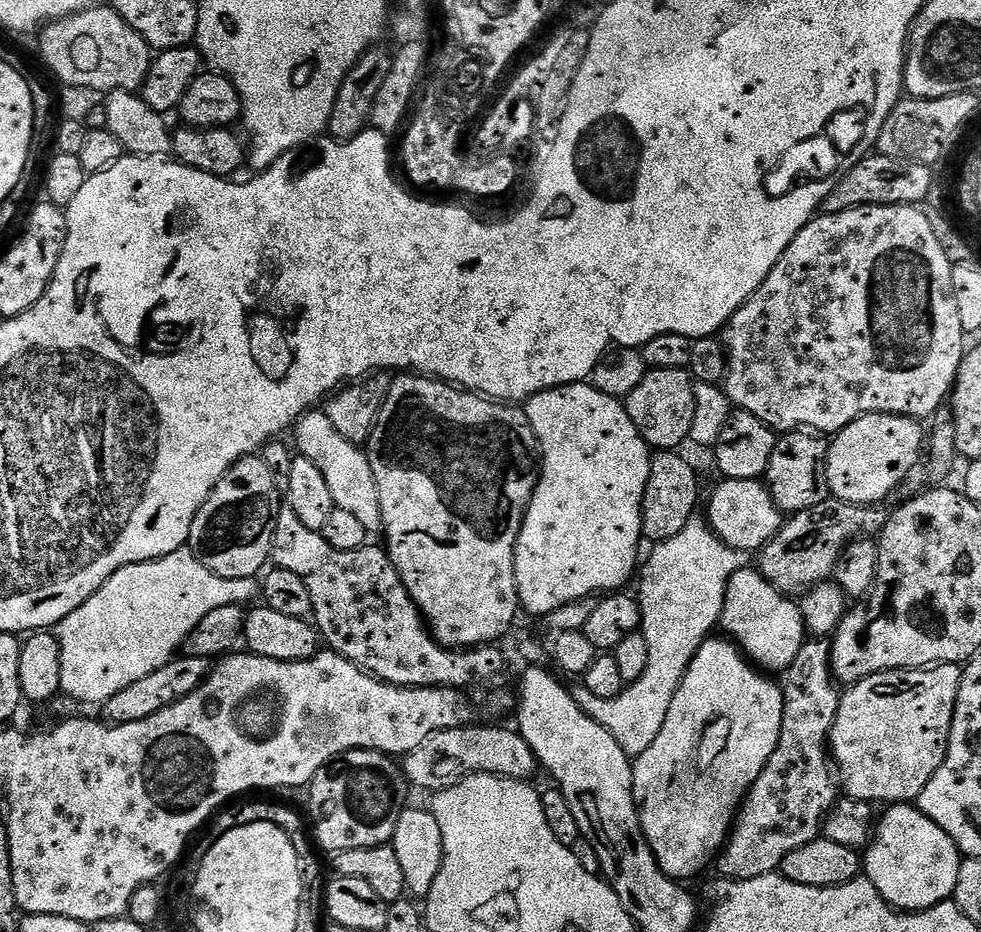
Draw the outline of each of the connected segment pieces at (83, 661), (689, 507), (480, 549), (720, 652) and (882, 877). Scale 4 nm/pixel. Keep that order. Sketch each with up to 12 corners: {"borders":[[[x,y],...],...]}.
{"borders":[[[191,550],[126,566],[54,635],[65,697],[103,705],[261,585]],[[676,450],[652,457],[644,536],[682,534],[701,507],[700,476]],[[423,374],[366,445],[383,543],[432,637],[517,623],[540,443]],[[709,638],[635,757],[665,876],[719,857],[784,689]],[[915,803],[883,809],[862,872],[899,911],[956,895],[960,847]]]}

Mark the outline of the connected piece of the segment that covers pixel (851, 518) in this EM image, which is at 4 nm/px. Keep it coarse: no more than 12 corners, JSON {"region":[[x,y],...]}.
{"region":[[829,498],[785,519],[758,553],[779,592],[831,581],[875,537],[884,504]]}

